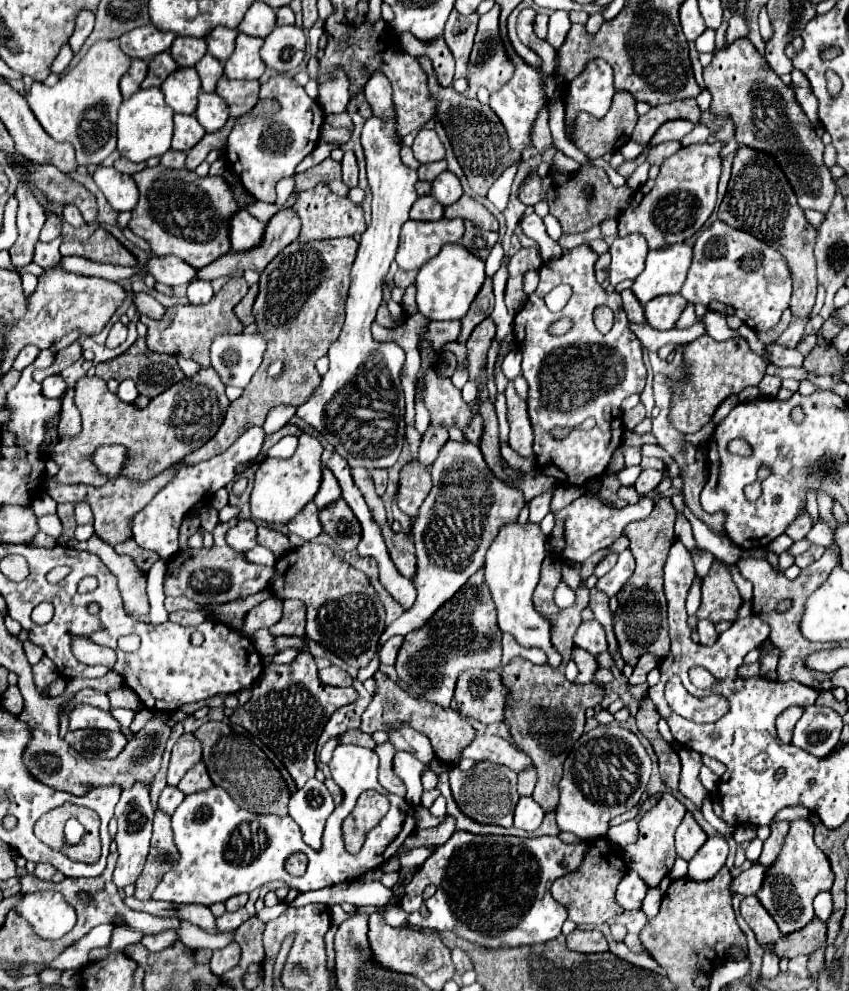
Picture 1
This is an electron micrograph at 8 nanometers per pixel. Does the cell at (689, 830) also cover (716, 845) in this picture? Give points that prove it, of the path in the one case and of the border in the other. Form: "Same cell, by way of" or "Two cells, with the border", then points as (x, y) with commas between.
Two cells, with the border (688, 861), (691, 861), (691, 858), (693, 858), (693, 856), (695, 856), (695, 854), (703, 847), (703, 844), (707, 843), (708, 837)

